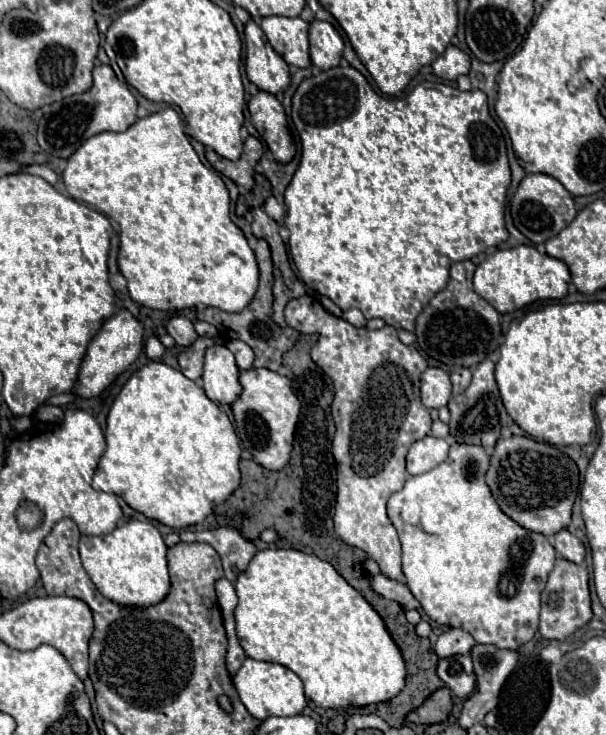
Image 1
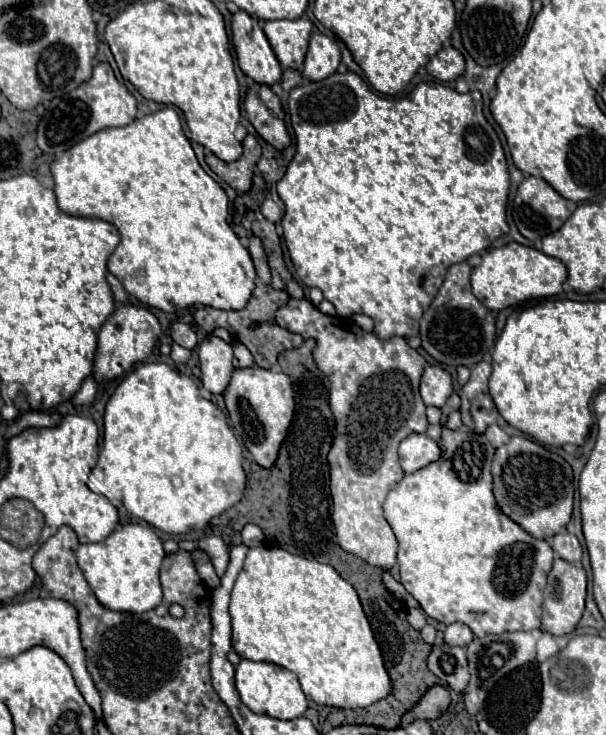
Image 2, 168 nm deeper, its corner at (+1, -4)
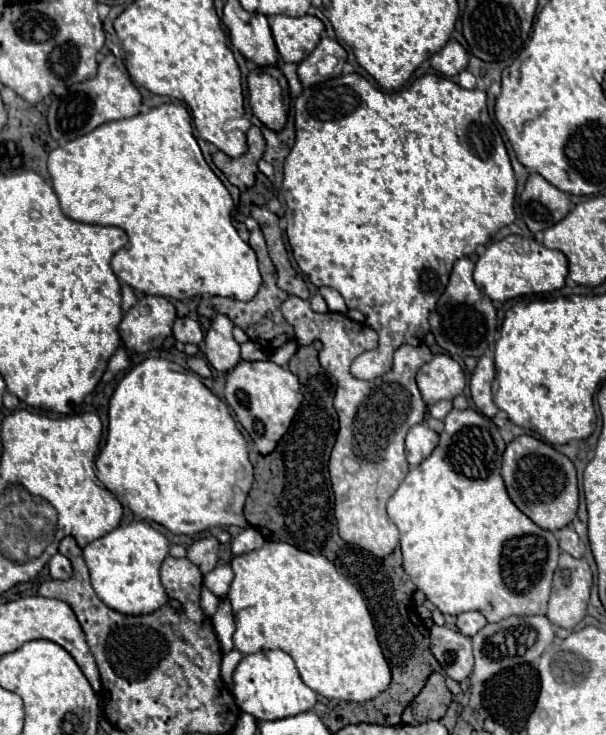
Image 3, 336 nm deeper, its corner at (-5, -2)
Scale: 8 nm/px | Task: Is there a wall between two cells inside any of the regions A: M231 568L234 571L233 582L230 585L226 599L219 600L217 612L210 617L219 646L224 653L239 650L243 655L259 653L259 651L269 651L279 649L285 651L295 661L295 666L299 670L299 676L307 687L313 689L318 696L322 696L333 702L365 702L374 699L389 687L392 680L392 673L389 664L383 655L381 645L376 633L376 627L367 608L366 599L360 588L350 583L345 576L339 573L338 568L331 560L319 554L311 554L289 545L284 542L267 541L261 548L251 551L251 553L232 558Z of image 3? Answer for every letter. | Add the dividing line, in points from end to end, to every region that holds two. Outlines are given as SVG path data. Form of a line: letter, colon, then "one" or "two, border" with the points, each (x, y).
A: two, border (227, 597), (235, 625), (235, 630), (232, 634), (234, 648)

